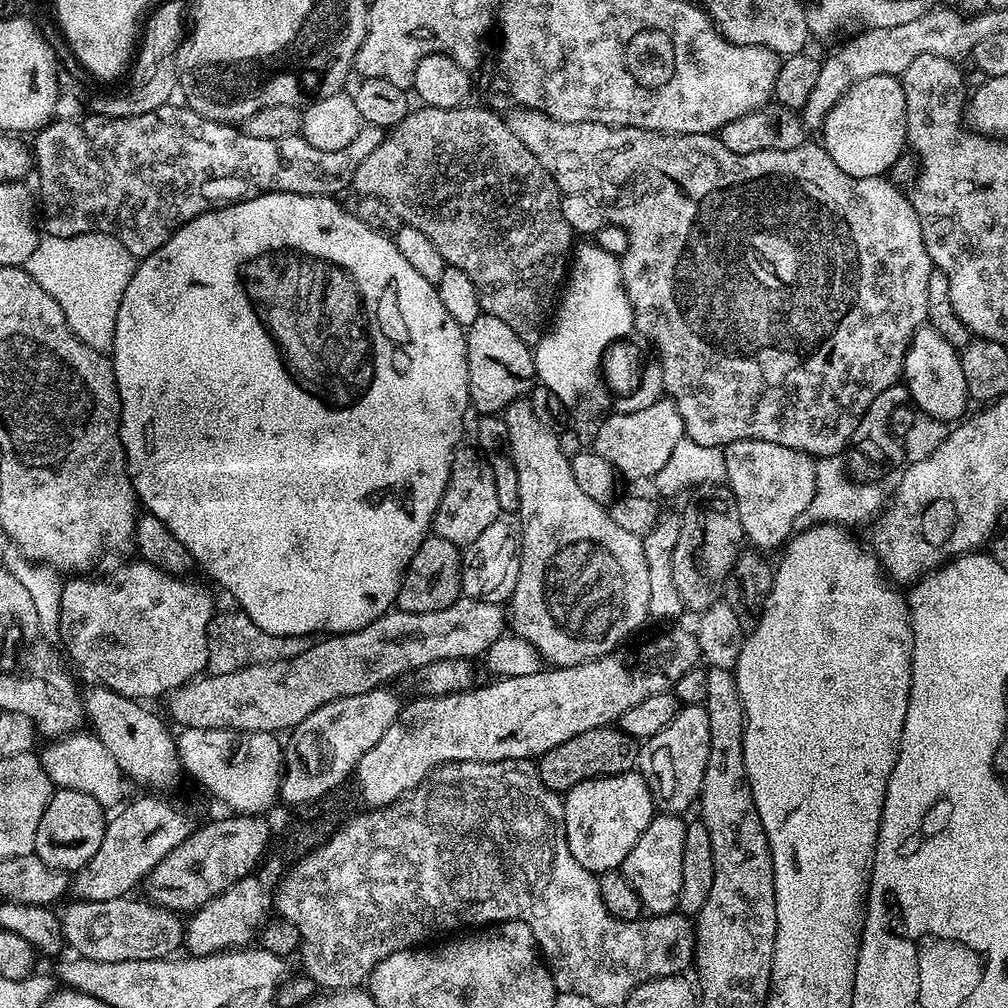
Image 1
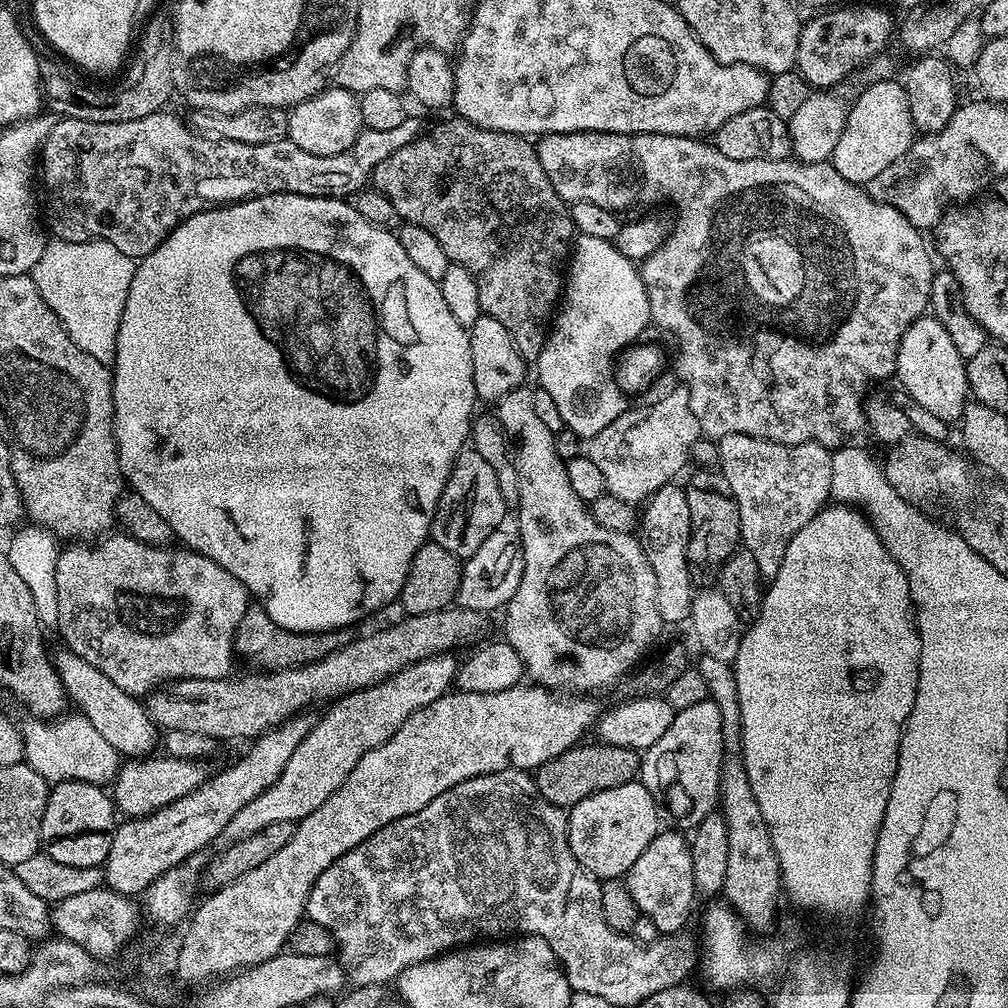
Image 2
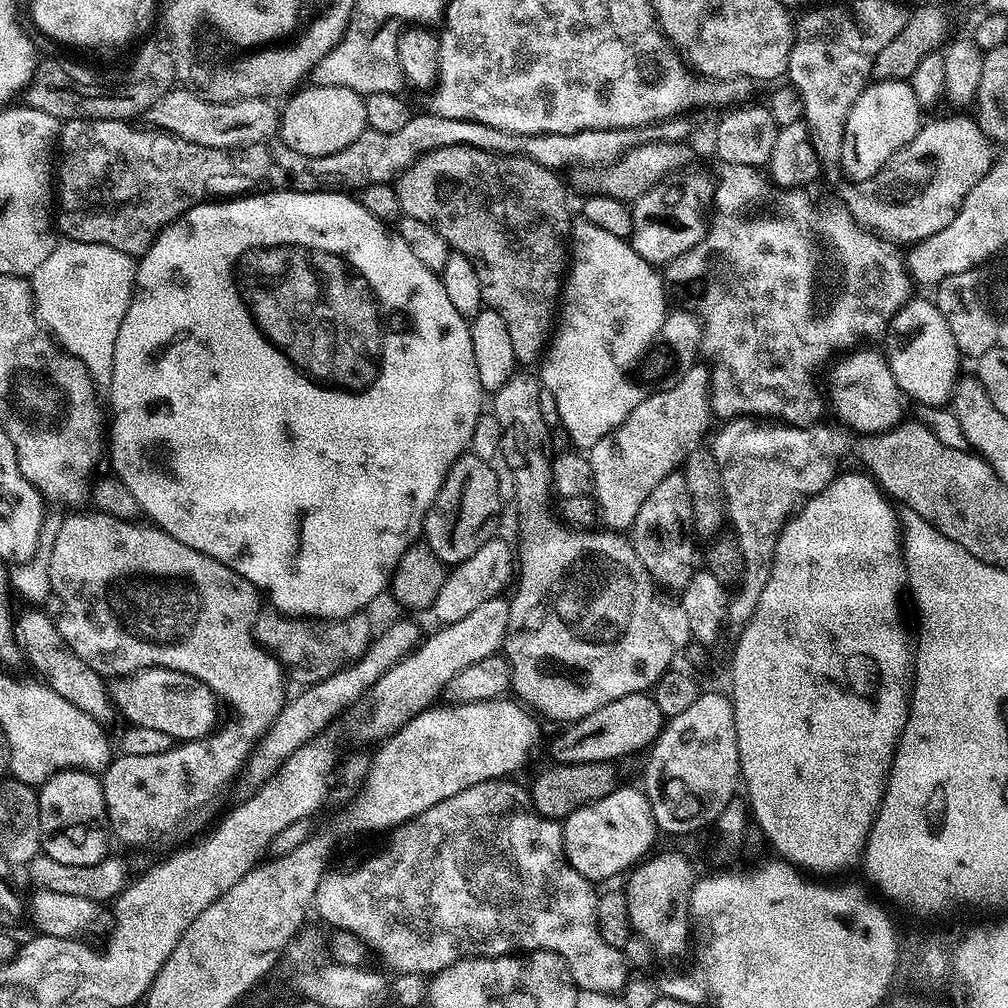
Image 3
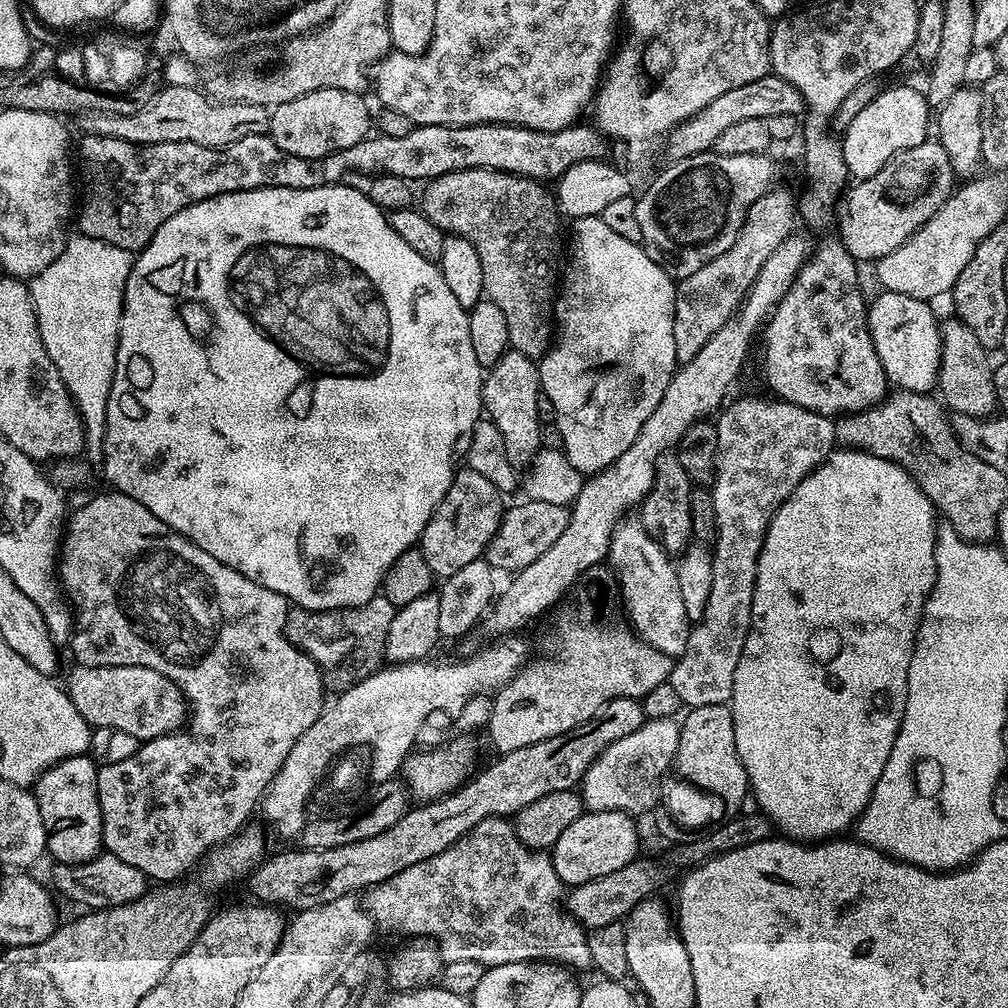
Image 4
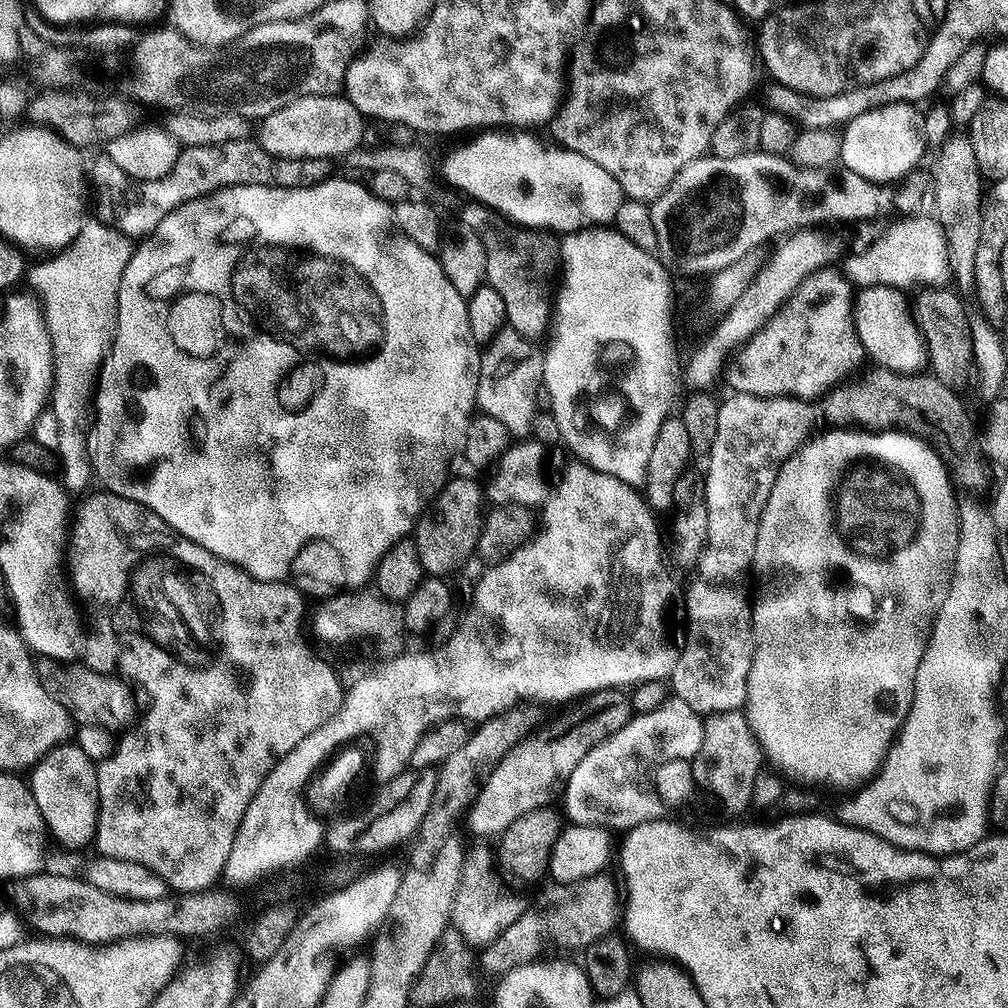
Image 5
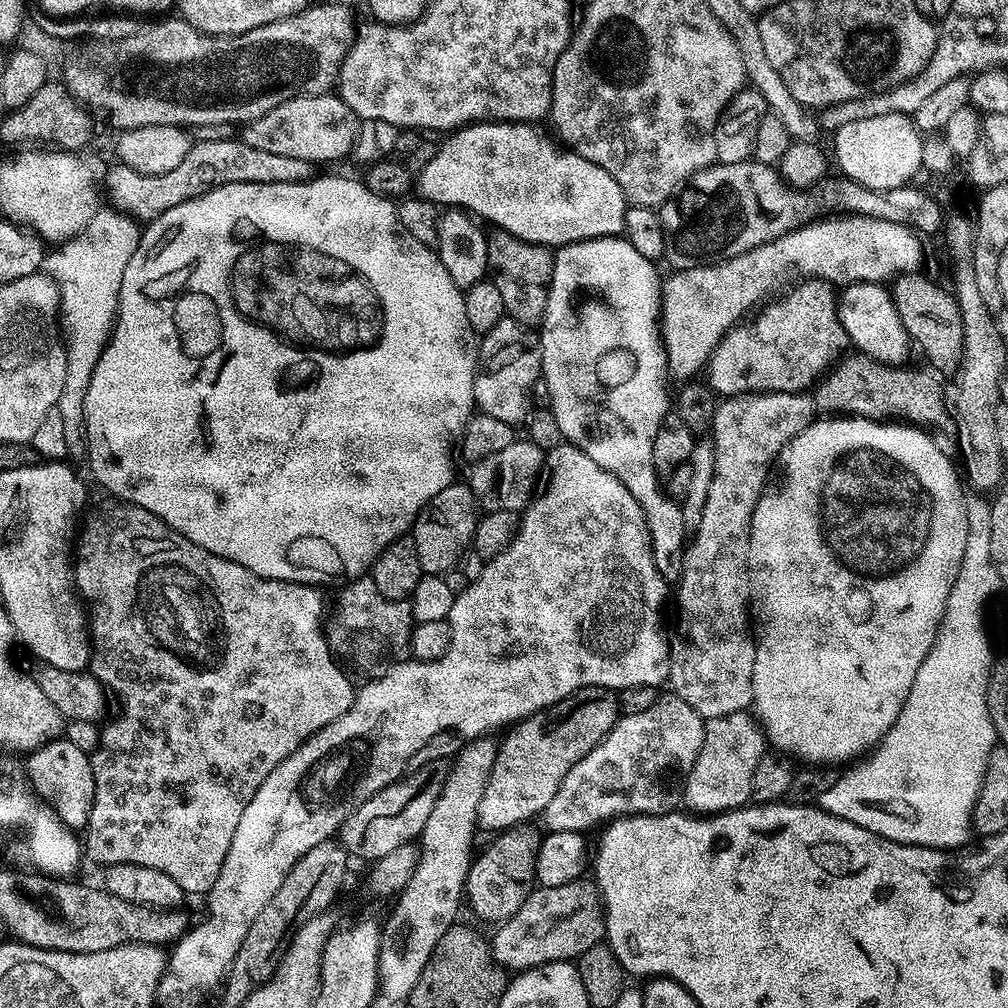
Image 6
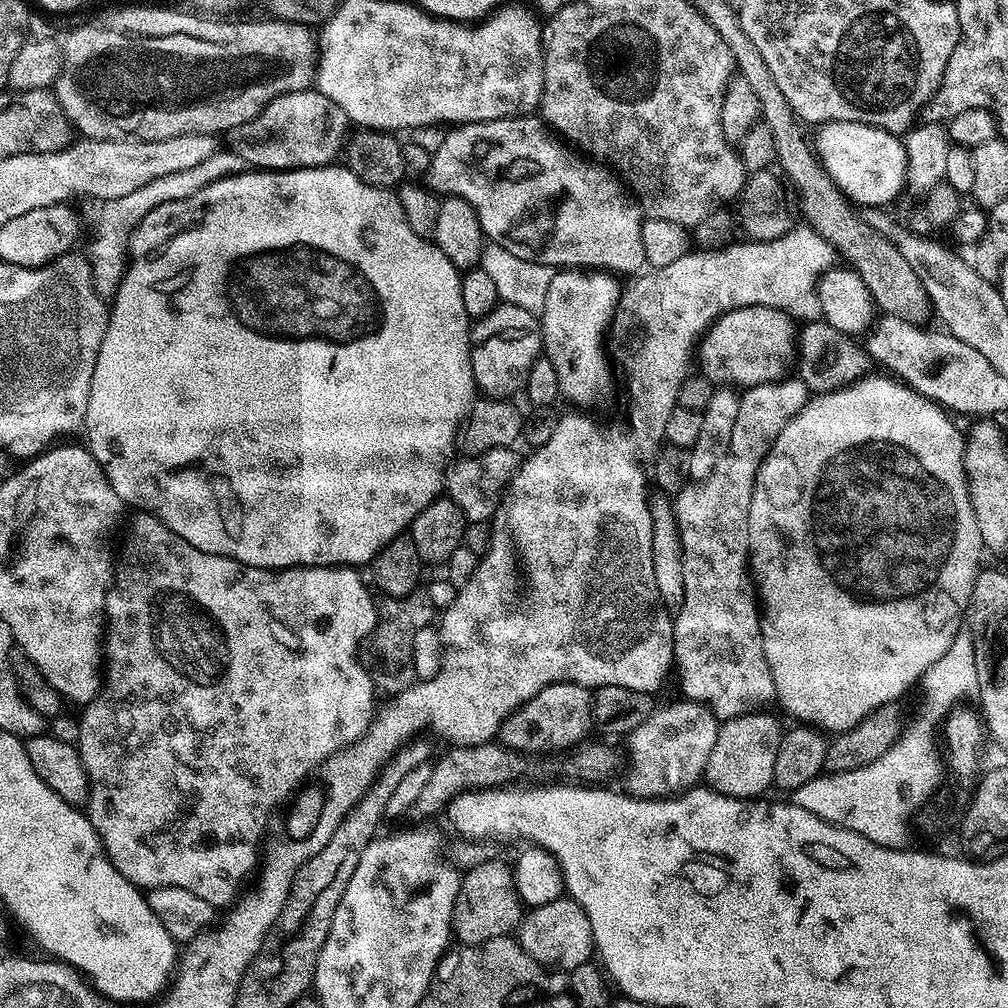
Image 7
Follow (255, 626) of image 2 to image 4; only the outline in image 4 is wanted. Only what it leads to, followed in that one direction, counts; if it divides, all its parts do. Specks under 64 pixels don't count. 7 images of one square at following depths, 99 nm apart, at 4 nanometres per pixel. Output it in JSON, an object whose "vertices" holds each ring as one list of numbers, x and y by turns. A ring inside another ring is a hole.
{"vertices":[[382,594,362,606,331,608,315,612,309,608,289,607,284,632,298,650,302,650,325,673,336,672,352,660,353,681,364,680,380,671,385,663,384,645,388,642,390,622,394,622,396,605]]}

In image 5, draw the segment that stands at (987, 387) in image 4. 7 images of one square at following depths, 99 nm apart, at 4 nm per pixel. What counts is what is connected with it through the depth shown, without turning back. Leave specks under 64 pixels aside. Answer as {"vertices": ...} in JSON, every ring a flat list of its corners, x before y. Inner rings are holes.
{"vertices":[[941,286,917,291,915,296,910,304,912,317,916,319,928,351,927,367,931,375,938,377,946,386,963,389,963,384,974,376,974,346,970,334,970,311,963,304,961,293,951,287]]}

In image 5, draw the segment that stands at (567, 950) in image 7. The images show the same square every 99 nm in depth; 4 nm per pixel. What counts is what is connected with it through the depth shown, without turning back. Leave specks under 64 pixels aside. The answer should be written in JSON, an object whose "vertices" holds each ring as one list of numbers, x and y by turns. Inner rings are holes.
{"vertices":[[603,872,598,875,591,875,590,878,579,879,572,883,551,883,550,887,544,889,533,902,532,906,521,911,518,919,508,925,494,942,485,945,479,952,480,956,476,958,477,971,483,976,492,976,498,978,510,969,518,965,531,963,541,952,542,937,552,940,554,943,564,948,577,948,583,950,591,945,598,938,609,935,619,923,622,912,622,898,618,896,619,885,608,876,609,873]]}

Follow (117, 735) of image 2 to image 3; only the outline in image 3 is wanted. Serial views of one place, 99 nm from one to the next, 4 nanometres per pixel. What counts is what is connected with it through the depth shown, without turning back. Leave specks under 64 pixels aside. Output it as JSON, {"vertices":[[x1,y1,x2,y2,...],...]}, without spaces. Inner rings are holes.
{"vertices":[[36,606,27,610,29,612,17,615,12,621,12,633,16,639,19,655,28,659,29,666,37,672,33,673,47,684,50,690,54,690,54,694,62,694,66,702,78,706,78,710,90,714,95,720,107,721,107,716,113,715,114,708,110,703,105,677,90,666,86,666,86,662,82,662,82,658,78,658,78,654,74,654,70,646,66,646,51,615,48,617,46,613,40,612,44,610]]}

